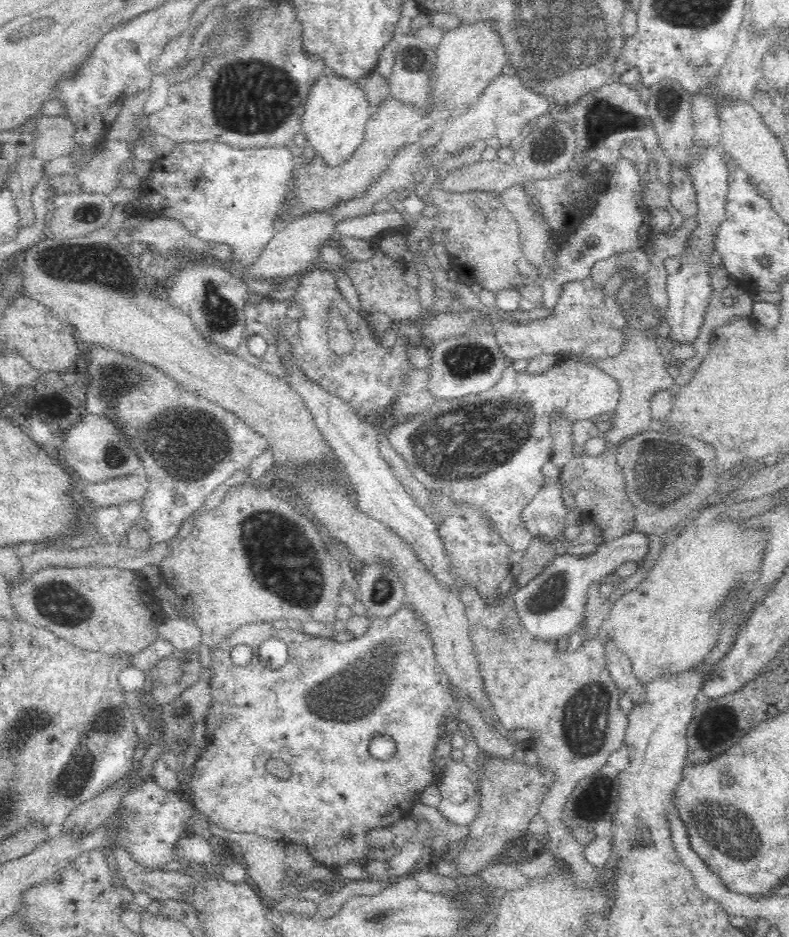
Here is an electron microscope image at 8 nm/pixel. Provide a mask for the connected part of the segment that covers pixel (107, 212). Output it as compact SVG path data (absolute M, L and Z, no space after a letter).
M80 190L78 193L55 195L50 204L50 214L47 219L47 235L58 240L70 240L84 237L105 226L110 220L115 205L108 195L90 193Z

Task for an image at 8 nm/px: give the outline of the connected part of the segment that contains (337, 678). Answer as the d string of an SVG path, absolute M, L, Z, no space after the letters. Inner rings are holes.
M402 605L398 611L391 614L388 618L374 617L371 619L368 630L362 636L343 642L332 640L331 637L330 640L320 644L320 650L318 650L318 638L312 638L312 636L305 632L276 630L276 628L270 628L270 624L264 624L264 622L240 626L232 636L224 638L220 642L220 646L212 646L209 649L209 668L213 672L210 679L213 704L203 725L205 736L207 737L206 752L193 764L192 780L189 785L190 792L188 794L192 804L208 819L209 823L214 823L214 825L230 832L254 833L264 839L302 845L302 847L306 847L310 851L310 855L312 855L316 864L323 864L323 866L330 870L344 866L347 862L357 862L361 866L360 862L368 862L371 859L372 848L367 841L368 833L373 828L392 826L401 819L408 818L414 805L419 802L418 794L431 784L438 784L438 780L442 778L440 770L439 773L436 773L436 778L434 778L432 764L430 766L394 766L392 764L392 760L396 760L400 752L408 754L408 750L414 750L414 760L418 760L418 762L424 762L426 756L432 760L434 746L437 747L440 740L440 726L444 726L445 719L455 720L461 712L459 710L461 708L459 700L456 700L453 692L451 692L451 680L436 660L432 639L428 637L428 625L408 605ZM270 637L283 640L288 647L289 655L286 664L276 670L265 667L259 659L259 646ZM238 644L250 646L252 652L250 662L241 667L234 665L230 659L230 652ZM374 736L390 736L394 740L396 751L398 752L396 752L396 756L392 757L392 760L383 761L372 756L368 746L370 746ZM272 758L283 760L290 767L291 776L288 780L280 780L280 778L276 778L275 775L268 772L266 762L272 760ZM346 831L350 831L350 838L345 838L342 835Z

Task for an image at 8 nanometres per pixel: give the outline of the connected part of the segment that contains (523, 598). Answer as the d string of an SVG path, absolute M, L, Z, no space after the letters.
M634 531L612 542L604 541L590 555L556 554L538 576L532 578L526 586L511 592L522 626L531 635L544 640L562 639L572 635L585 616L587 594L591 584L600 581L602 576L612 573L624 562L642 561L648 554L648 546L648 536Z

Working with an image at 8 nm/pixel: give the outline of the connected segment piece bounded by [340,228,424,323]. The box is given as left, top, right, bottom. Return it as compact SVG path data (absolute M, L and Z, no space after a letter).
M387 229L380 232L372 242L383 242L383 247L376 248L374 257L367 262L354 260L340 268L350 277L352 284L358 292L358 298L361 308L365 312L383 312L391 317L395 322L411 321L418 323L424 315L423 306L419 299L419 291L409 287L404 281L403 271L406 268L404 260L404 251L408 250L406 245L406 236L410 230Z

